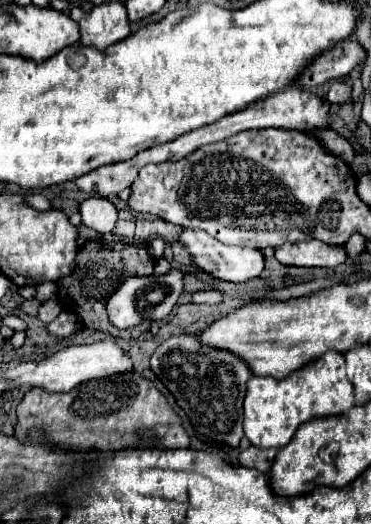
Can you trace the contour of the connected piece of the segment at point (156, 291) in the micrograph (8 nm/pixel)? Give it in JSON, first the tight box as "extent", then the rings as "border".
{"extent":[107,269,183,329],"border":[[[171,269],[163,277],[153,277],[153,275],[151,277],[127,277],[107,299],[109,321],[119,329],[127,329],[127,327],[139,325],[145,319],[165,319],[171,313],[177,299],[181,297],[181,293],[183,293],[183,275],[177,269]]]}

